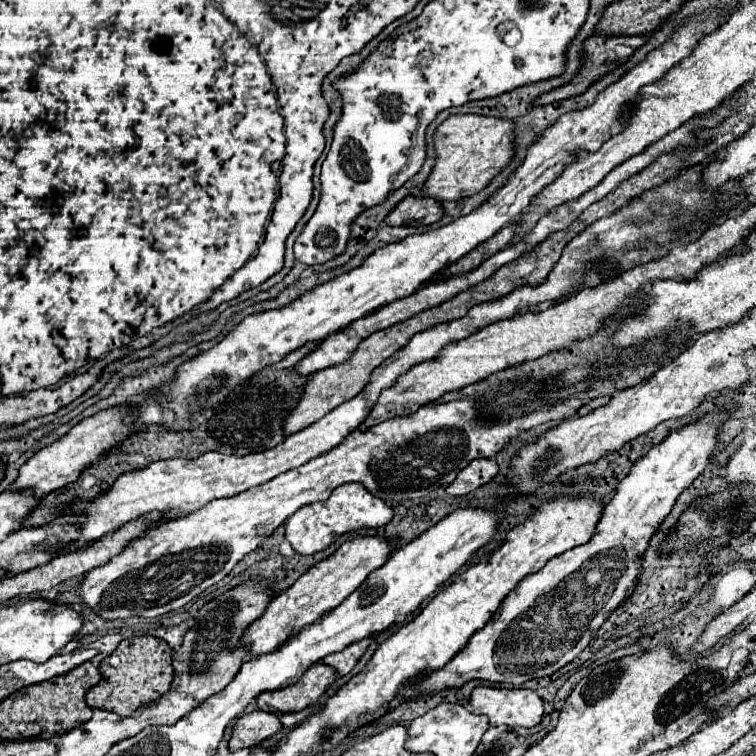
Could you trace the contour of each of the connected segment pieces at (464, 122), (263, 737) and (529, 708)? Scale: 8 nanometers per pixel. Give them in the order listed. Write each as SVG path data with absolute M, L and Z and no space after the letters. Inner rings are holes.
M451 115L435 133L437 163L429 175L423 195L445 201L463 199L485 189L513 159L513 119L497 119L483 115Z
M253 711L237 719L233 735L229 739L229 751L239 751L243 747L255 747L267 741L281 729L281 721L273 713Z
M475 687L471 693L475 715L487 715L489 725L535 727L543 719L543 701L531 689L495 689Z

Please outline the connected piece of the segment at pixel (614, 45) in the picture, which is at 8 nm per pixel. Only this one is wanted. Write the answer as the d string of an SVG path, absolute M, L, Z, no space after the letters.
M595 33L593 37L589 37L589 39L585 41L585 63L583 63L579 75L577 75L571 83L567 83L565 87L559 87L559 89L553 89L553 91L549 91L549 93L543 93L541 97L535 99L535 103L537 103L537 105L547 105L547 103L553 103L553 101L561 101L561 99L569 99L569 97L581 95L585 87L589 89L591 83L599 81L603 75L607 75L607 73L613 71L615 67L623 65L623 63L635 53L635 49L639 49L647 39L649 39L647 35L637 35L637 37L617 35L617 37L613 37L613 35L599 35L599 33Z

